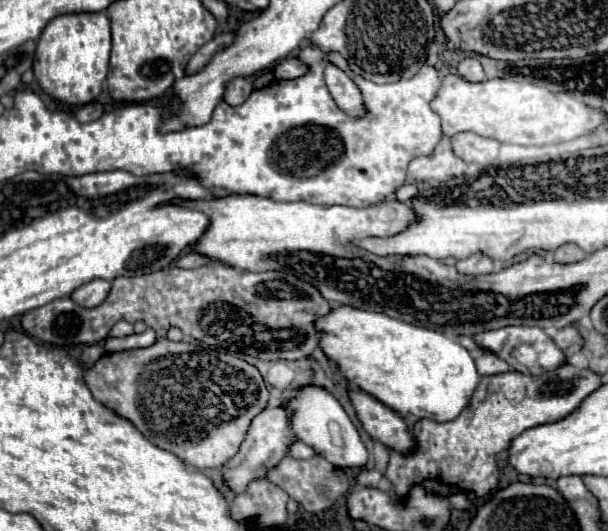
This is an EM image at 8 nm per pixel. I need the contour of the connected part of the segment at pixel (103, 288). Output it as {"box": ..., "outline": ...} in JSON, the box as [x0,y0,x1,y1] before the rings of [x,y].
{"box":[71,279,111,307],"outline":[[[93,279],[91,283],[85,283],[83,287],[75,289],[71,293],[71,299],[75,303],[79,303],[81,307],[97,307],[109,295],[109,289],[111,289],[109,281],[105,281],[105,279]]]}

